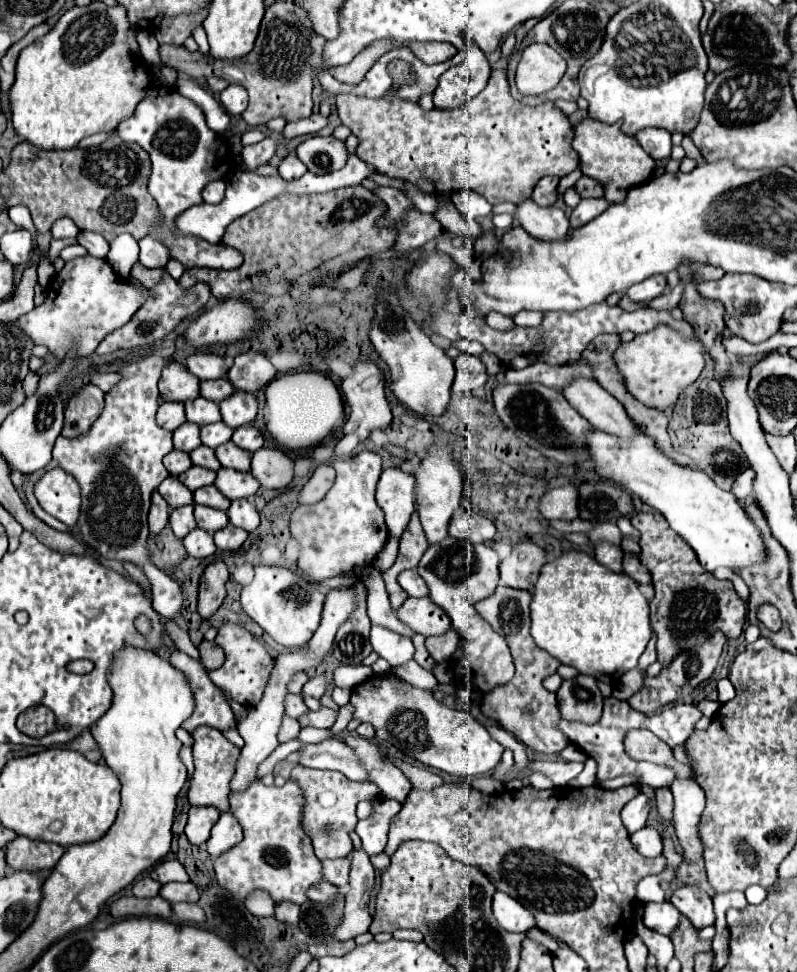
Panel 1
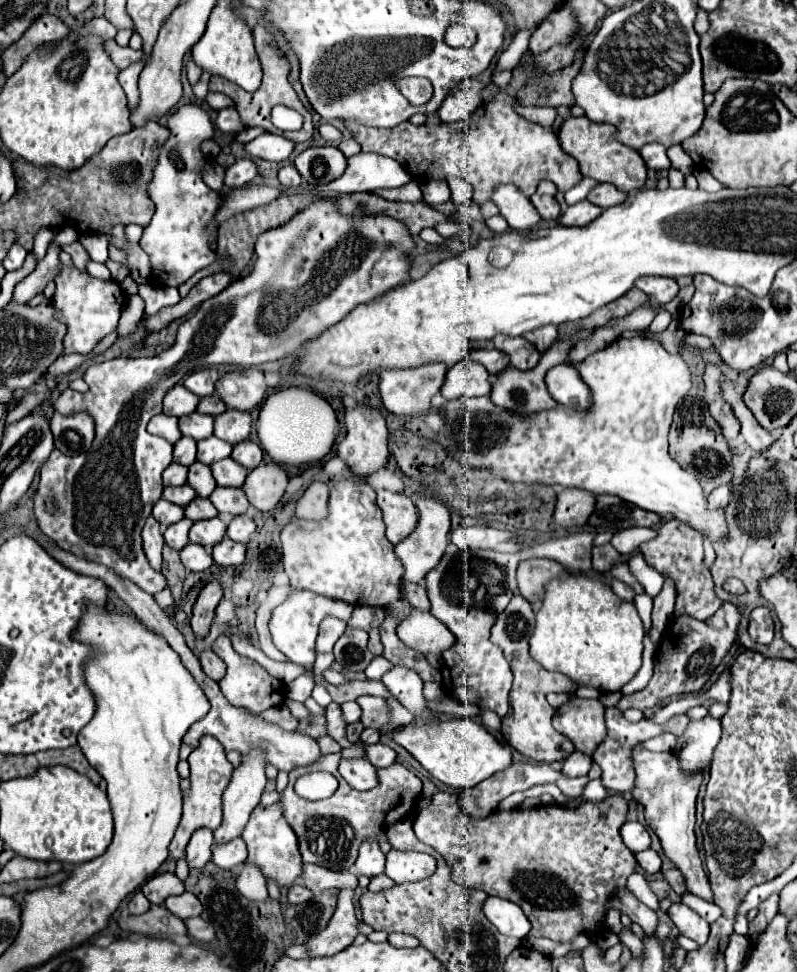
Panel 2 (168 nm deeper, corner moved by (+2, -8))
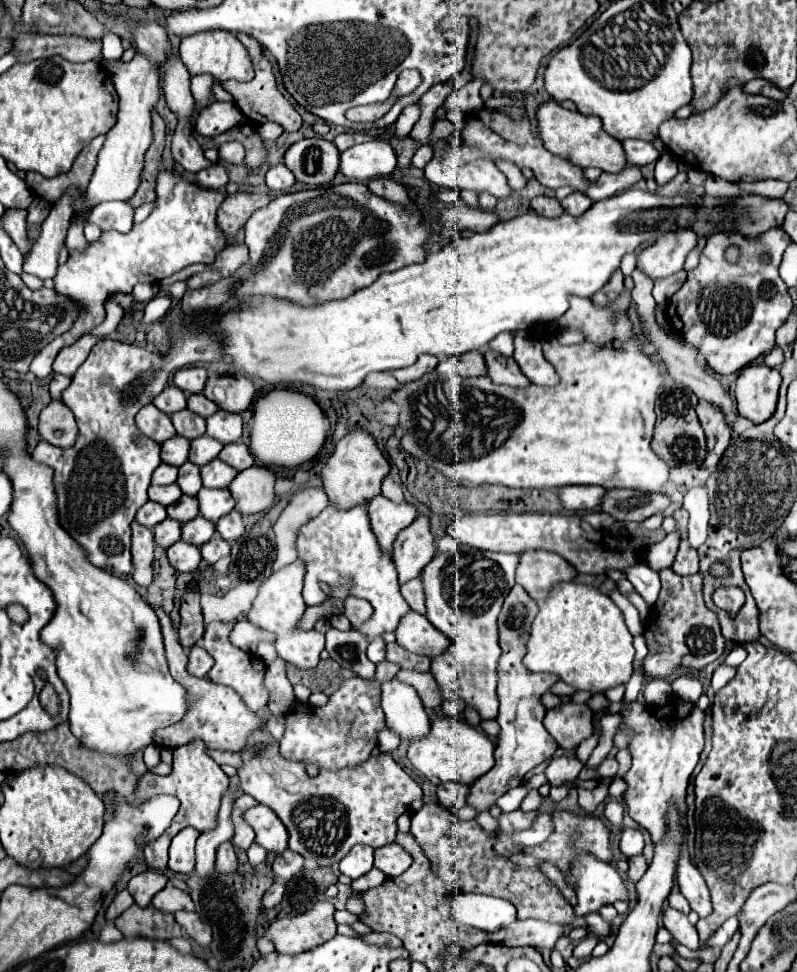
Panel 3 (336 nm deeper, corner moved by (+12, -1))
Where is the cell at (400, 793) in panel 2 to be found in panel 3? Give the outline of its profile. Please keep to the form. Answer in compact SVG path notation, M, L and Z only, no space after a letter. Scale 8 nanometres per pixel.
M255 733L241 755L243 767L237 773L243 791L277 813L289 831L291 851L319 865L339 863L357 843L375 849L393 843L397 817L423 795L421 787L387 753L369 757L357 769L321 769L313 779L307 777L303 763L283 761L279 743L269 733Z

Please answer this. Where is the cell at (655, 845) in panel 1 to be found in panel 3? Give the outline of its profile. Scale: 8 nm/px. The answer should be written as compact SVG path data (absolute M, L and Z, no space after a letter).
M635 855L629 859L629 879L631 881L639 881L645 871L647 871L647 861L643 855Z

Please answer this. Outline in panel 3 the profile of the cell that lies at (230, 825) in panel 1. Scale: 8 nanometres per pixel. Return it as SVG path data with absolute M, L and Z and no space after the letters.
M231 841L219 845L217 859L215 859L215 869L219 869L219 873L233 873L237 869L237 855L235 855L235 849L233 849Z

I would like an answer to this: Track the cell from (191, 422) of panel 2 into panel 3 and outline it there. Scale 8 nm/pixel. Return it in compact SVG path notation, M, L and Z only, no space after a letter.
M183 409L175 415L171 415L171 421L175 425L177 435L181 435L185 439L197 439L205 433L205 419L191 413L189 409Z

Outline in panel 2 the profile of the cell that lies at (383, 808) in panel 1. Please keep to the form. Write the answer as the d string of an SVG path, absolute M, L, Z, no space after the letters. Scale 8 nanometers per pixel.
M367 840L367 844L361 846L359 858L355 862L355 872L359 876L377 876L385 870L385 854L381 852L379 844L375 840Z

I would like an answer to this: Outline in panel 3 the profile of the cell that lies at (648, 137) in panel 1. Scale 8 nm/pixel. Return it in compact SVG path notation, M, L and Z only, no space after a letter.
M641 139L623 141L623 149L627 155L627 163L635 165L635 167L649 165L649 163L655 163L659 159L659 151L655 149L655 145L641 141Z

